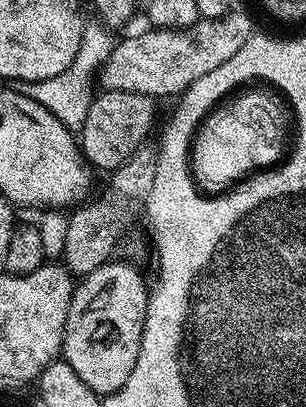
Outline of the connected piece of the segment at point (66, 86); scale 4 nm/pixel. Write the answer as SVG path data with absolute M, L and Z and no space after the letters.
M87 25L83 29L80 52L76 52L76 60L72 60L72 64L68 64L68 68L64 68L60 76L52 76L39 82L20 82L16 86L18 93L48 108L48 112L52 112L52 116L56 116L56 120L60 120L60 124L64 124L72 132L81 131L84 116L88 116L88 108L96 97L96 79L116 45L116 38L109 34L111 31L105 25L97 25Z

